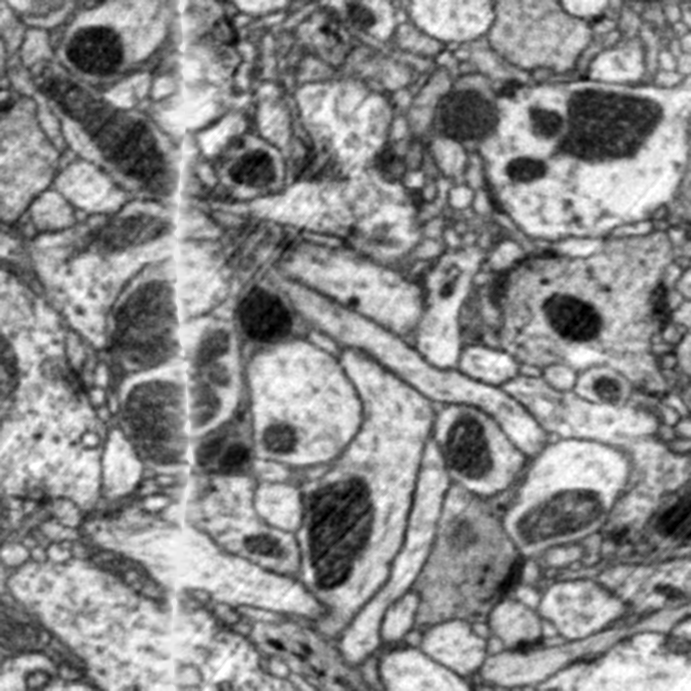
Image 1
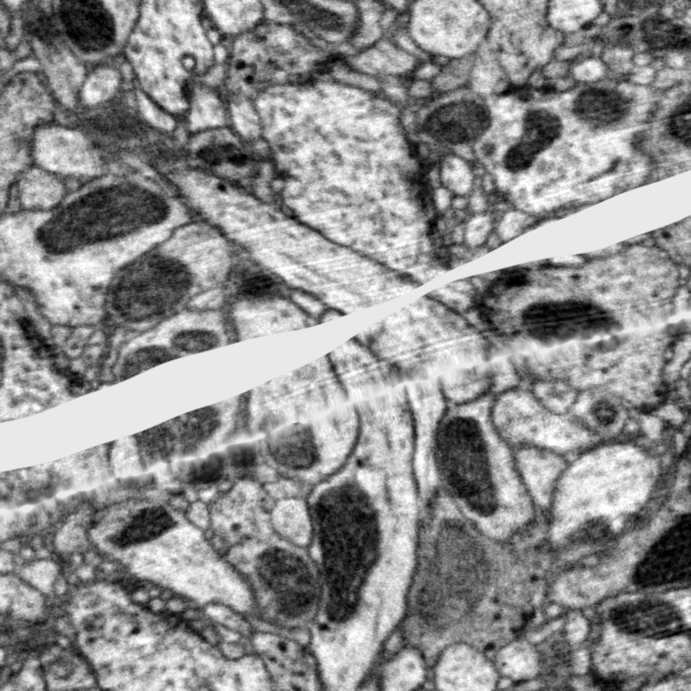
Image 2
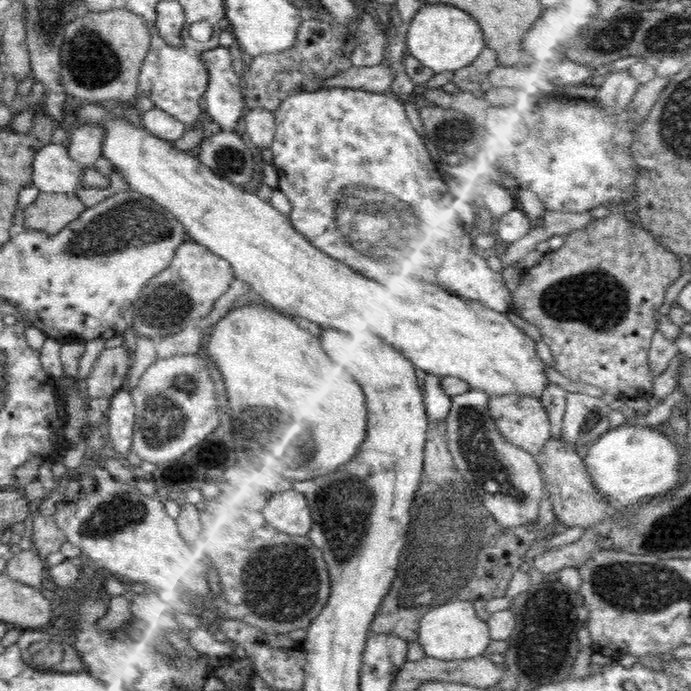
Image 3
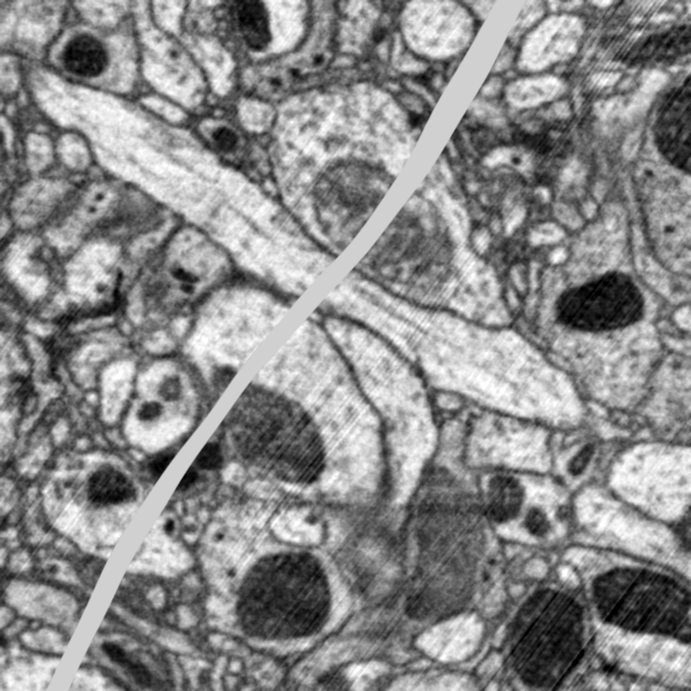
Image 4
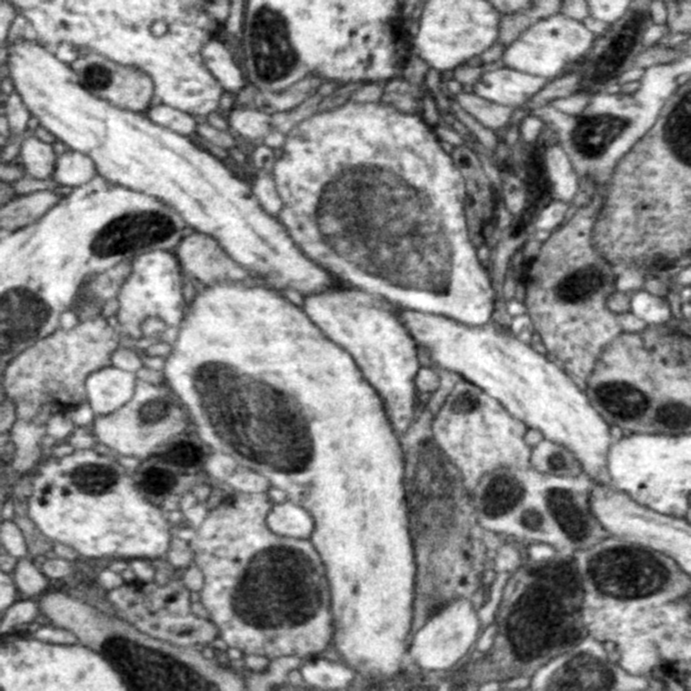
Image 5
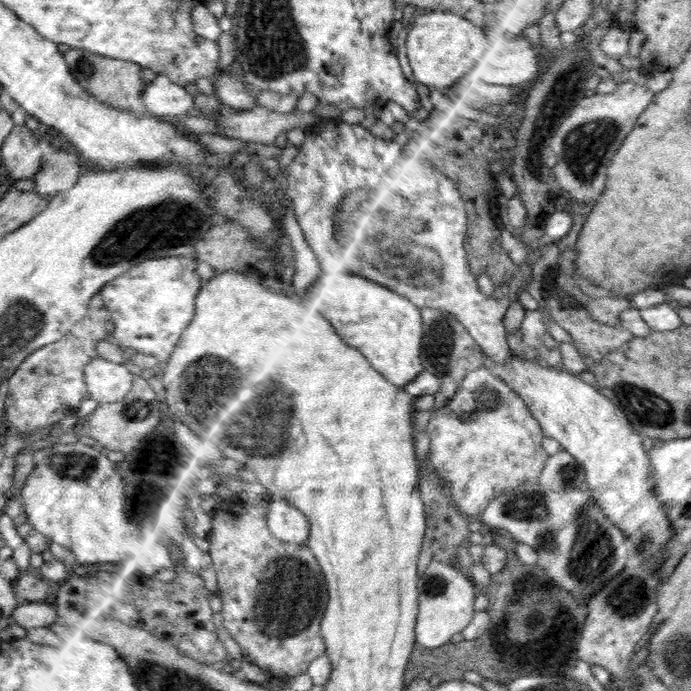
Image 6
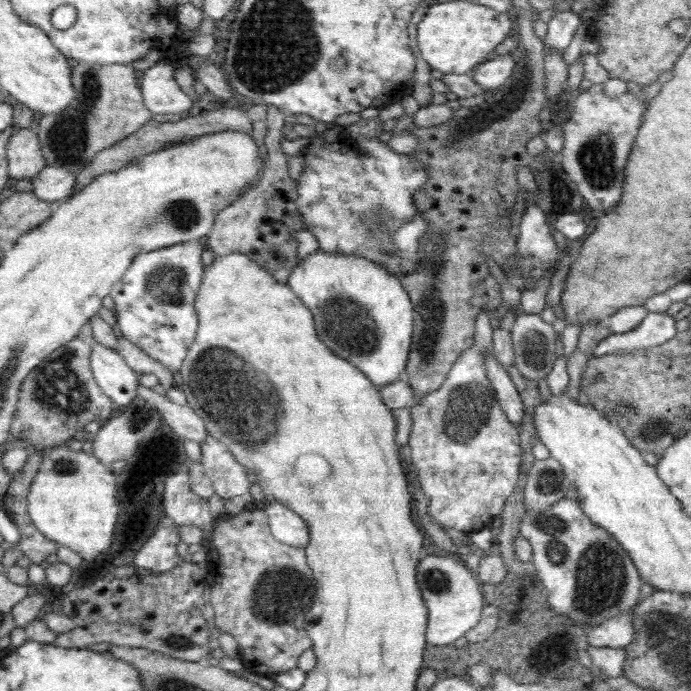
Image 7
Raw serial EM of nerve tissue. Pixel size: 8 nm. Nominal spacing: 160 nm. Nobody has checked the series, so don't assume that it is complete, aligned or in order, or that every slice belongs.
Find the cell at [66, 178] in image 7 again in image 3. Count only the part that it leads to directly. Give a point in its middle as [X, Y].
[87, 143]

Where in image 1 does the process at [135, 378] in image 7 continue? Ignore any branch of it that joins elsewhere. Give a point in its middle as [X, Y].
[122, 469]

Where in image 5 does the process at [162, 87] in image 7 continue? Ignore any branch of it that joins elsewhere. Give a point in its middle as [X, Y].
[185, 124]

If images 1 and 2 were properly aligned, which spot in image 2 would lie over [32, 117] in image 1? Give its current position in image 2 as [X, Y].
[25, 80]

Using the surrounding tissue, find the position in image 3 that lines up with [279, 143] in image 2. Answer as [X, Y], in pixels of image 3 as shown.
[292, 154]

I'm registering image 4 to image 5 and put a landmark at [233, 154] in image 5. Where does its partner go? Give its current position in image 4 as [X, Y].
[227, 139]

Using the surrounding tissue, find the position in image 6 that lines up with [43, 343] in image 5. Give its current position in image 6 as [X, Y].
[45, 343]

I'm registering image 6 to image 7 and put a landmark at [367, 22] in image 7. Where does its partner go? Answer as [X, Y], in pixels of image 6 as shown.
[359, 27]

